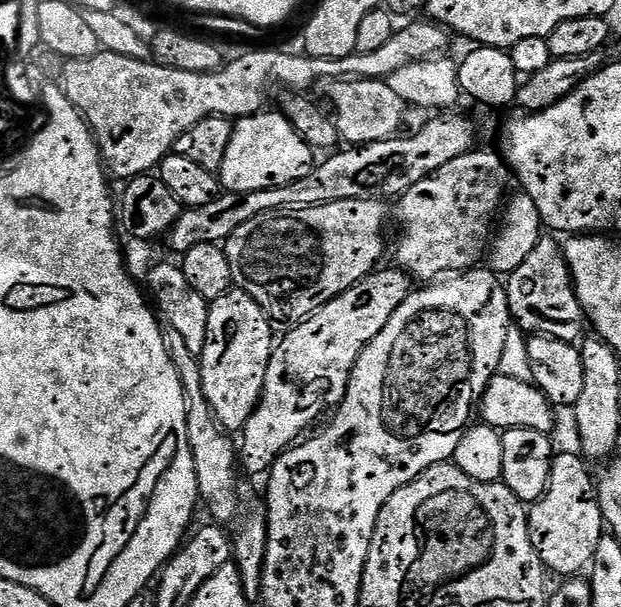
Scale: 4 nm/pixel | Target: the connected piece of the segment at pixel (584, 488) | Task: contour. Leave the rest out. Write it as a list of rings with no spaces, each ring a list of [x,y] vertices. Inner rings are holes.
[[[555,453],[554,459],[550,461],[550,482],[546,485],[541,498],[528,510],[532,548],[536,548],[547,571],[554,573],[555,570],[558,574],[566,574],[562,576],[581,575],[593,563],[596,544],[600,544],[600,540],[604,537],[604,523],[598,503],[596,478],[593,473],[590,475],[590,470],[586,465],[588,465],[587,459],[581,453]]]

